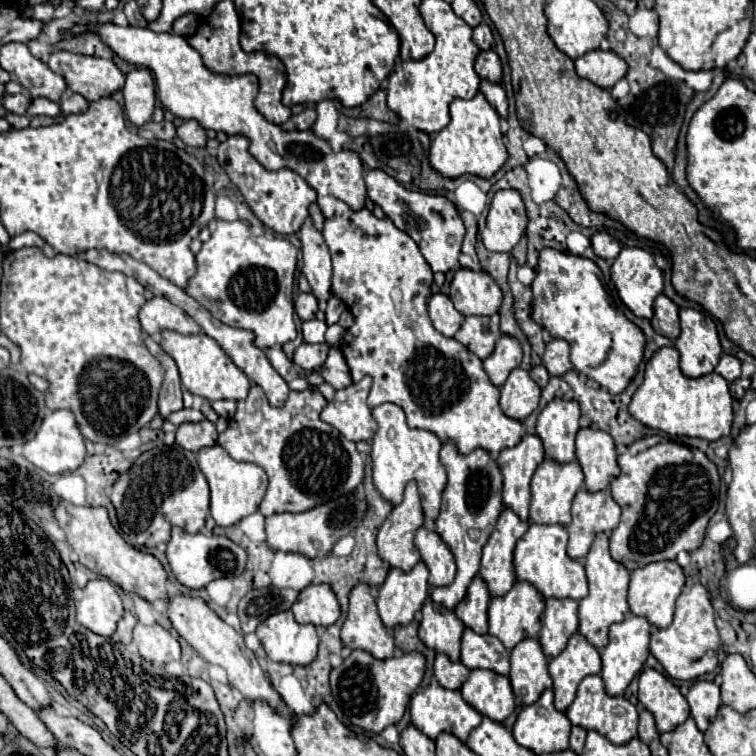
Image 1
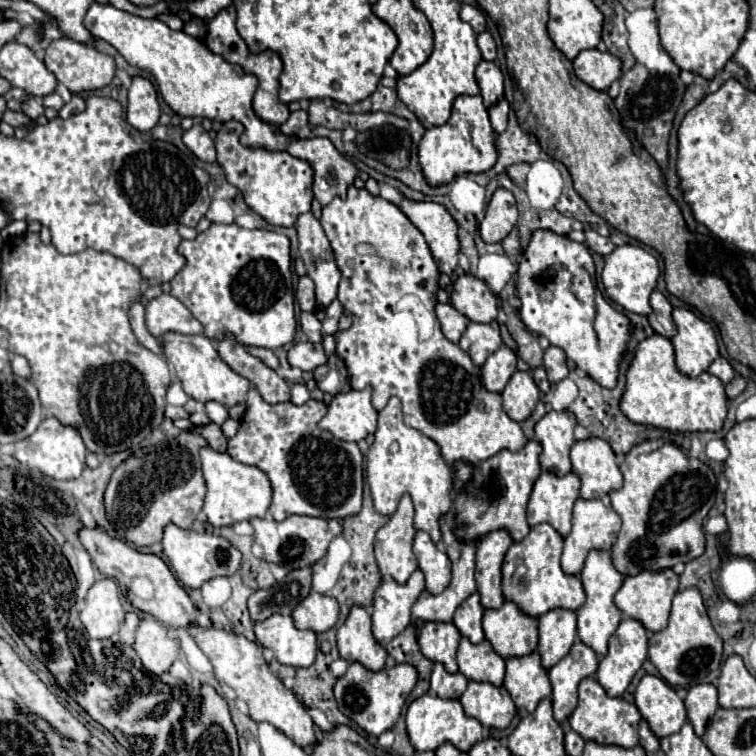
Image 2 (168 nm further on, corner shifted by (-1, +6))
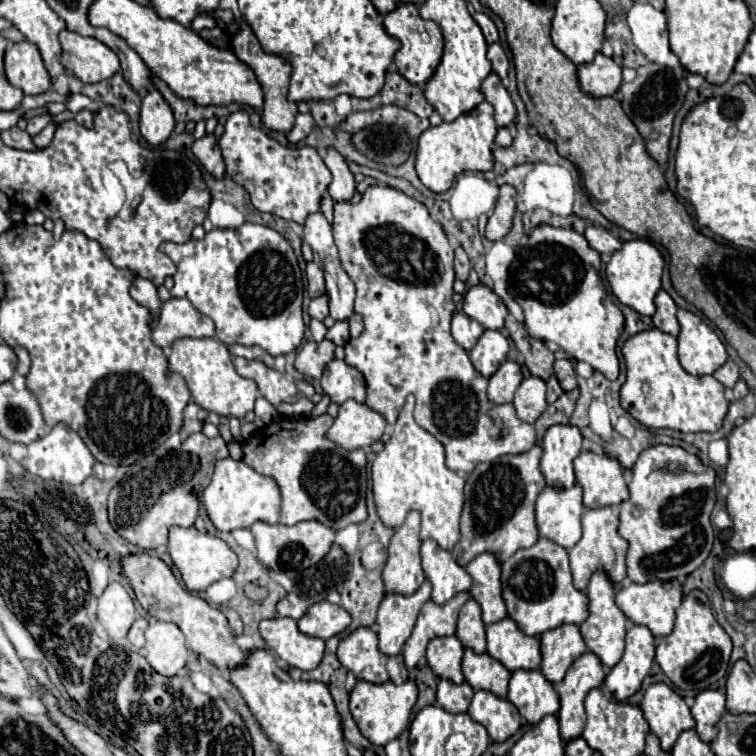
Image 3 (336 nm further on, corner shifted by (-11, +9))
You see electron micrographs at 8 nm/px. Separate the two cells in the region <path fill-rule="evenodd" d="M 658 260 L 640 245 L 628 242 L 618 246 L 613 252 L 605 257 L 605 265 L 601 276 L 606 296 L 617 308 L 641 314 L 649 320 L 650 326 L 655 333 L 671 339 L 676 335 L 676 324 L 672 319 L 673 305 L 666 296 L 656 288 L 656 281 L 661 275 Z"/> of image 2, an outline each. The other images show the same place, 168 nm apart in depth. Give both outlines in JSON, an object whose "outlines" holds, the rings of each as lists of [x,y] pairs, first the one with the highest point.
{"outlines":[[[[628,242],[618,246],[605,257],[605,265],[601,276],[606,296],[617,308],[648,316],[651,313],[650,295],[656,288],[656,281],[661,275],[658,260],[640,245]]],[[[655,289],[650,295],[649,303],[651,313],[647,316],[650,326],[655,333],[665,338],[671,339],[676,335],[676,324],[672,319],[673,305],[668,301],[666,296]]]]}

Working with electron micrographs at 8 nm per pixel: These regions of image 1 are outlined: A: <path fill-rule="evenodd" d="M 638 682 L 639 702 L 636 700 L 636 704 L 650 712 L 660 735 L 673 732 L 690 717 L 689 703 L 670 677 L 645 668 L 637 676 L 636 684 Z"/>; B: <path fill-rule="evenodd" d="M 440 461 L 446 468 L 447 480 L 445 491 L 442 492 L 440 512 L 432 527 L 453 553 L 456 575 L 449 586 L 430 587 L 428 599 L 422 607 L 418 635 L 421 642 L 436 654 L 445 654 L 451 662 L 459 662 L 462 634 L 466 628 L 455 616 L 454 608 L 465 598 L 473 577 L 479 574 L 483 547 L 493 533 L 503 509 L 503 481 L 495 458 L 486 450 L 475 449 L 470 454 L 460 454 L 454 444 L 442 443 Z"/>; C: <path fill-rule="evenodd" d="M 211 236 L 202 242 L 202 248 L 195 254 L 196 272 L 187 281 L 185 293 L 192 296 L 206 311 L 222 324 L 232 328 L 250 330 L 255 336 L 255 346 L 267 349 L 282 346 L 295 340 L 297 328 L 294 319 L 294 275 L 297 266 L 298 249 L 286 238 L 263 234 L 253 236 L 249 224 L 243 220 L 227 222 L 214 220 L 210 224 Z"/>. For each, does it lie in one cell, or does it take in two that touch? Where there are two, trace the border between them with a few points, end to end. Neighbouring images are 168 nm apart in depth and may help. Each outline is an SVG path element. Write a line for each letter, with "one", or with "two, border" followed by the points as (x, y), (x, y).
A: one
B: two, border (428, 599), (441, 605), (453, 611)
C: one

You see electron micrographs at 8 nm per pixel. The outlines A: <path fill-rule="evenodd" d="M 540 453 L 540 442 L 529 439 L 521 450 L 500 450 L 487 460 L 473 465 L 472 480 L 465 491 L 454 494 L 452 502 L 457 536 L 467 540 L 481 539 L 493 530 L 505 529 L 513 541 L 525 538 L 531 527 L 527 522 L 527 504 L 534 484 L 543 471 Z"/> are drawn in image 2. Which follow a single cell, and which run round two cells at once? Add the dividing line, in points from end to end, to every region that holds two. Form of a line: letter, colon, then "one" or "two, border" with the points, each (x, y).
A: one

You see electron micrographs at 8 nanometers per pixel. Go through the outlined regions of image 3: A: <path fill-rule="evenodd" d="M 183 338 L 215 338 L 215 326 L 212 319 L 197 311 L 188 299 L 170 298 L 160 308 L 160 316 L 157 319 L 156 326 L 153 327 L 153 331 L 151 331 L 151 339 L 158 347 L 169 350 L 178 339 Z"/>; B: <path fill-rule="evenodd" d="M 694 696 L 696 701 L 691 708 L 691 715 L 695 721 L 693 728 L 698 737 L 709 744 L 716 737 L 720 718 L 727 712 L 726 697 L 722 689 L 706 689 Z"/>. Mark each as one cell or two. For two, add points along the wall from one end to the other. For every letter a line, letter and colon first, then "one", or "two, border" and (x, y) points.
A: one
B: one

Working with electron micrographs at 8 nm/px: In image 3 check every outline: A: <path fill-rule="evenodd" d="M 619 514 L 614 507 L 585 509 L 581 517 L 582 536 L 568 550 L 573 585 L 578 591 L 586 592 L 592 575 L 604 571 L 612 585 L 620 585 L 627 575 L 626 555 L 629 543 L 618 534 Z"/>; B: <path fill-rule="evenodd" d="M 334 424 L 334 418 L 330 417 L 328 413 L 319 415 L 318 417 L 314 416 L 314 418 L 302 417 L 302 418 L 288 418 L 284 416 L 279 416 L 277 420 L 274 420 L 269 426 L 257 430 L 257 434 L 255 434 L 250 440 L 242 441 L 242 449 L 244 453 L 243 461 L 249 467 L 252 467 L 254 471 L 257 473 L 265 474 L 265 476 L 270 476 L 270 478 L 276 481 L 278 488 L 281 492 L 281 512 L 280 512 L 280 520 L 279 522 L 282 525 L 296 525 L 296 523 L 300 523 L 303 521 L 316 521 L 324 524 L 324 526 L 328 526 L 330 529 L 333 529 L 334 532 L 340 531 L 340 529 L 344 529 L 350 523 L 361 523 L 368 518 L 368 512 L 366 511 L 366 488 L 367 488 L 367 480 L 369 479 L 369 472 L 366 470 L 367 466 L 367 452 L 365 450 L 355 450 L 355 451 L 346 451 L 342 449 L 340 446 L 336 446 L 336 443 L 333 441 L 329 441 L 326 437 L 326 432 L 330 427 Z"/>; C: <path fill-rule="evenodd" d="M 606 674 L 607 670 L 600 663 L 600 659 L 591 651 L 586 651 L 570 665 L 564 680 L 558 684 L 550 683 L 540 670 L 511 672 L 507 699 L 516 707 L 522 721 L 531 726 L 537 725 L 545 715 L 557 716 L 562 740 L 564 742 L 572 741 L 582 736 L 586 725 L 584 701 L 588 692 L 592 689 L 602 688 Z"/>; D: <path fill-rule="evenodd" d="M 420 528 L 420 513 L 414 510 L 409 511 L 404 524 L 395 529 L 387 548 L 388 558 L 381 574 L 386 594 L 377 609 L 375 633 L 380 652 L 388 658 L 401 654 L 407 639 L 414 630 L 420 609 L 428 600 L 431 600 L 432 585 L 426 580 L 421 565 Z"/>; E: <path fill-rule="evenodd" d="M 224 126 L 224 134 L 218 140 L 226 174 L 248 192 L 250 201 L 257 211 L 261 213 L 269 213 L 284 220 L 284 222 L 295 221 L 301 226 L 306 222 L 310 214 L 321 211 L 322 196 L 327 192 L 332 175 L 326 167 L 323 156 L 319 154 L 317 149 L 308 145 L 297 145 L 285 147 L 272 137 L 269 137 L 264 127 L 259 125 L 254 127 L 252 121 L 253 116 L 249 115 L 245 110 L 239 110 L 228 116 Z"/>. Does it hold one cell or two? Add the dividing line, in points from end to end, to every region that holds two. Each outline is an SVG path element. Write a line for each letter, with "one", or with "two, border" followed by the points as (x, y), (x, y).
A: one
B: one
C: two, border (555, 684), (555, 693), (559, 699), (557, 715)
D: two, border (425, 579), (412, 594), (386, 593)
E: one

